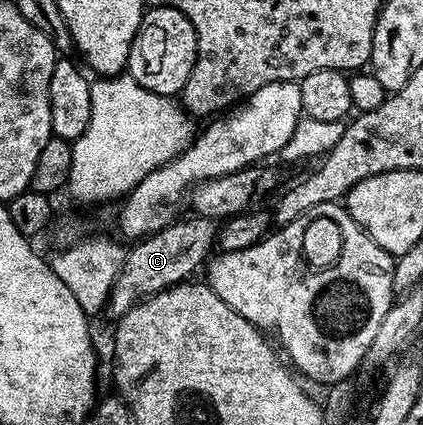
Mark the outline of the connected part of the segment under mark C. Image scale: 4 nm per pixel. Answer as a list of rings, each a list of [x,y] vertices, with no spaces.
[[[190,215],[187,221],[175,219],[163,229],[135,242],[126,252],[120,275],[116,277],[104,310],[105,316],[117,319],[125,315],[132,306],[147,299],[160,290],[181,285],[189,273],[194,273],[207,264],[216,245],[219,226],[211,218]]]

